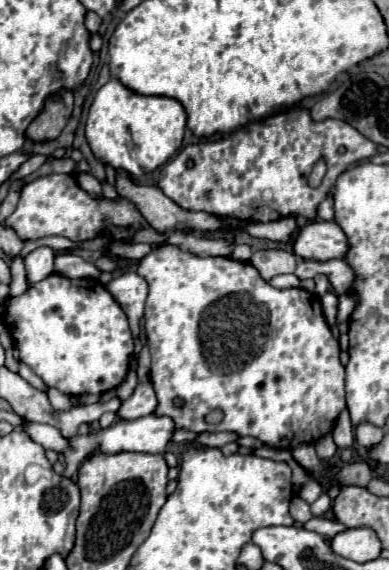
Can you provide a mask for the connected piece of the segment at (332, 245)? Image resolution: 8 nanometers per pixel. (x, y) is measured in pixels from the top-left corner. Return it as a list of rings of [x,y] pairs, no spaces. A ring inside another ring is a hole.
[[[309,222],[293,240],[293,252],[305,260],[341,260],[349,252],[349,240],[335,222]]]

